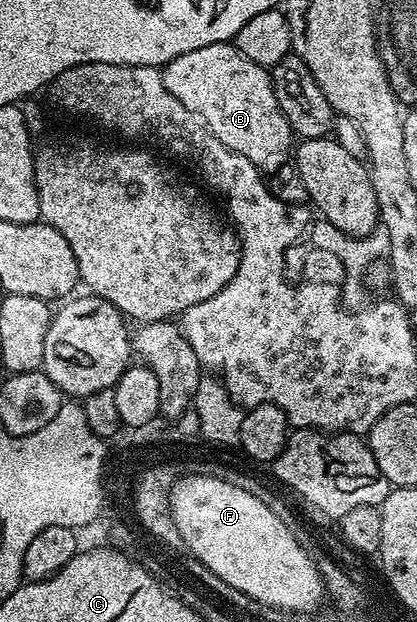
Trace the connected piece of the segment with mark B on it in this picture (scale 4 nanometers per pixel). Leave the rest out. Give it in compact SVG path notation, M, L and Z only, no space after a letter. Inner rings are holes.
M232 42L199 46L199 50L191 50L191 54L179 54L179 58L161 68L161 77L167 90L171 90L171 94L175 94L175 98L191 110L193 117L235 154L243 154L243 158L262 169L272 169L286 159L285 151L289 143L291 148L295 137L287 118L283 118L283 110L279 110L279 102L275 102L270 69L251 62L251 58L247 58L247 54L243 54Z

